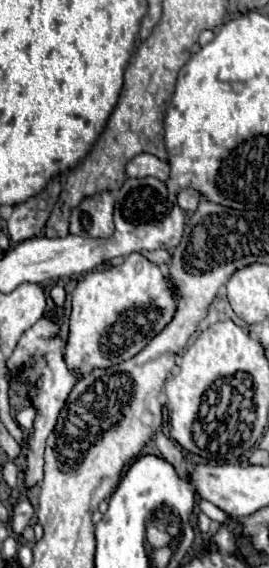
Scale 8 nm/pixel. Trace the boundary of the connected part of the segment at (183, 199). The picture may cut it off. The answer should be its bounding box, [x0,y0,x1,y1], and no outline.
[177,189,199,213]

